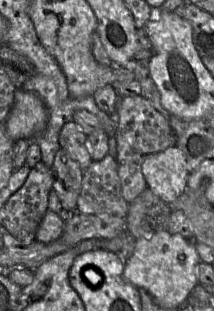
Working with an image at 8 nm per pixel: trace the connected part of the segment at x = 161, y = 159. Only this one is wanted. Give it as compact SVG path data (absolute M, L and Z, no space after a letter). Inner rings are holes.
M177 145L146 155L142 173L147 187L166 204L174 203L188 189L191 174L186 157Z

